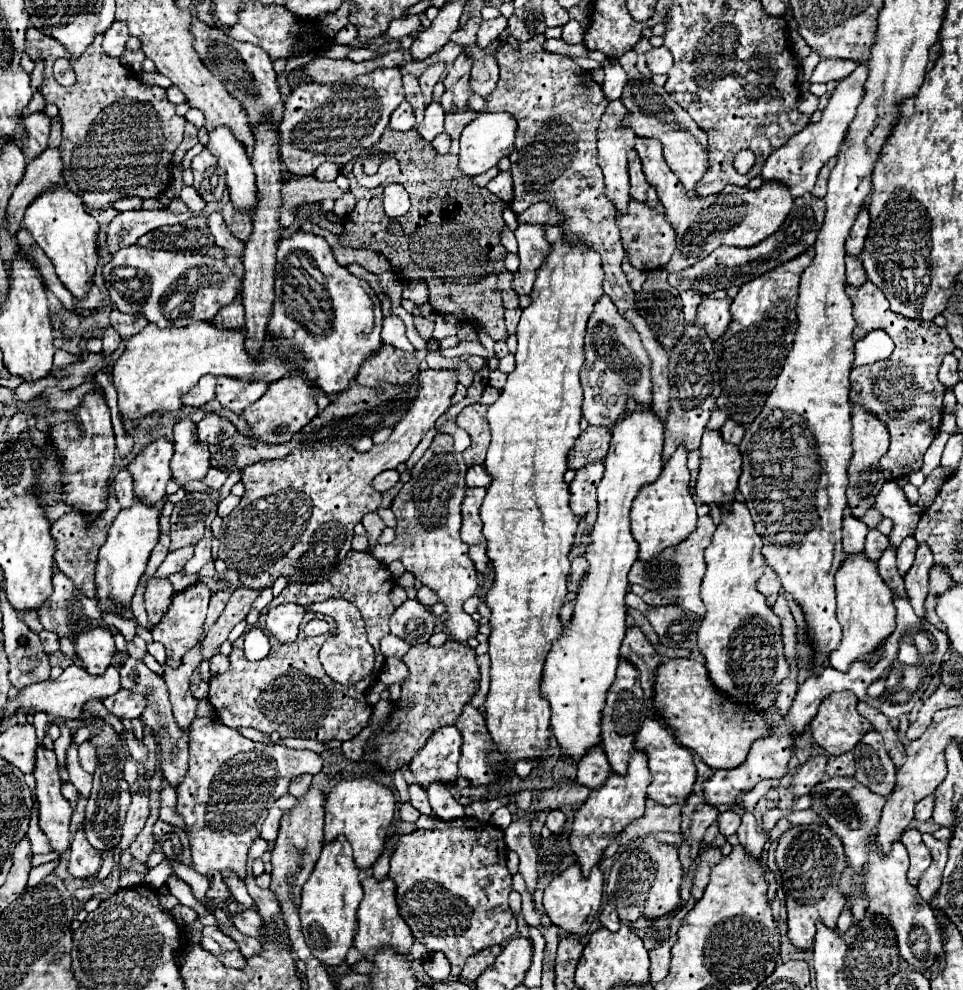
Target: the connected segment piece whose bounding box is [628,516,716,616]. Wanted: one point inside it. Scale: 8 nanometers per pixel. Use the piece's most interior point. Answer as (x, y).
(677, 573)

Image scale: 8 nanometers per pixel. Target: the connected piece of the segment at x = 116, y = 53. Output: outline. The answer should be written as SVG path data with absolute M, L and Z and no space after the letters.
M114 22L108 32L104 34L104 42L102 42L102 48L108 56L114 56L114 58L120 58L124 48L126 48L126 40L130 38L128 34L128 26L124 22Z

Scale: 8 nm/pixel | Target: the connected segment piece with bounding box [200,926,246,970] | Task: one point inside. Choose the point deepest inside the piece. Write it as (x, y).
(224, 948)

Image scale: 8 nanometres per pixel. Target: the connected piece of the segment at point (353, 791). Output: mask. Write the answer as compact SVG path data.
M370 776L344 778L326 796L326 824L324 844L344 836L354 850L354 864L358 870L368 870L378 860L388 838L388 828L394 816L394 796L386 786L380 786Z

